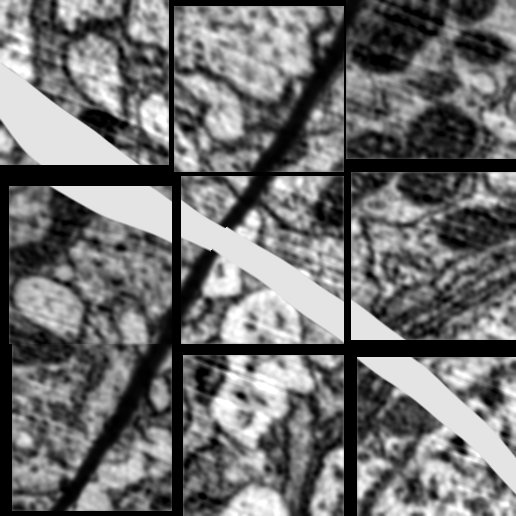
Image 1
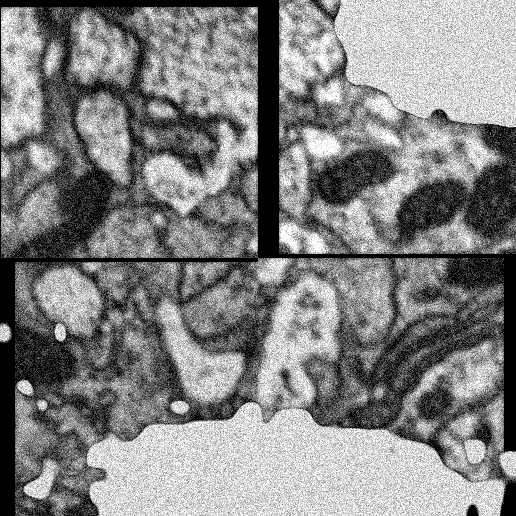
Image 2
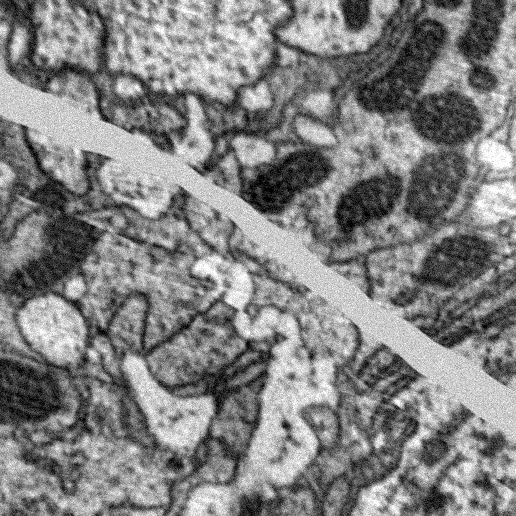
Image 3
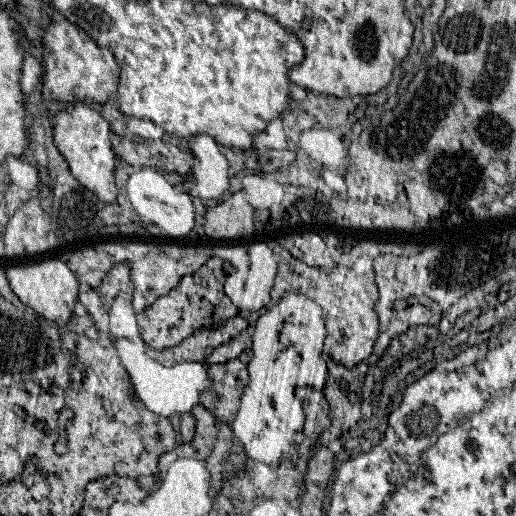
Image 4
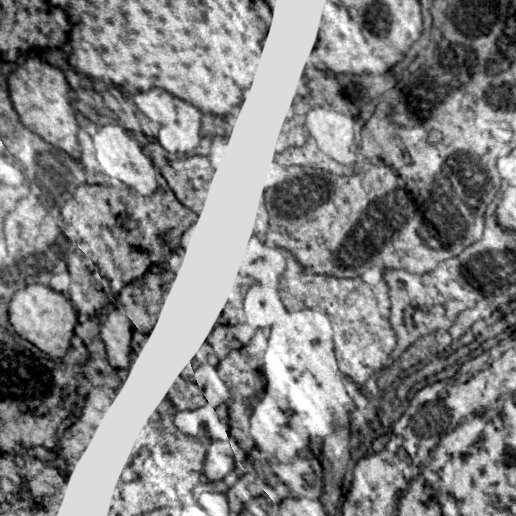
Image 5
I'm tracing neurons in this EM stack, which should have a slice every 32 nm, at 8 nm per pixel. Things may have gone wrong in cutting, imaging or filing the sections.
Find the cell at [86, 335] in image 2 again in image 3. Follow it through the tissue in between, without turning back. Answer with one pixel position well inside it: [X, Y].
[52, 325]

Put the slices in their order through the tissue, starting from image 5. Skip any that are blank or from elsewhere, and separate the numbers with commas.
5, 1, 4, 2, 3

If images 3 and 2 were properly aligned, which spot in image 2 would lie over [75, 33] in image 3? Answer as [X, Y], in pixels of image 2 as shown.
[109, 53]

